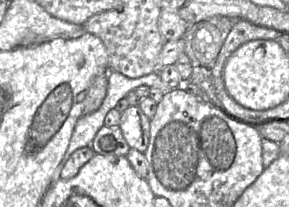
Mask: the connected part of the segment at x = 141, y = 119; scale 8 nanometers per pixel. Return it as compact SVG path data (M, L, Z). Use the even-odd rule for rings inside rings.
M128 106L121 114L119 127L131 148L144 153L150 139L150 119L139 106Z

